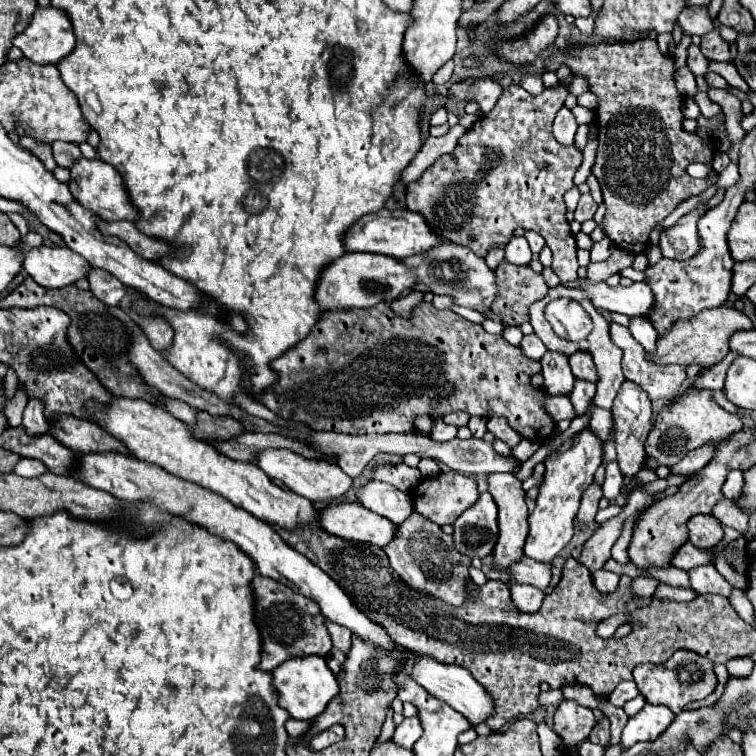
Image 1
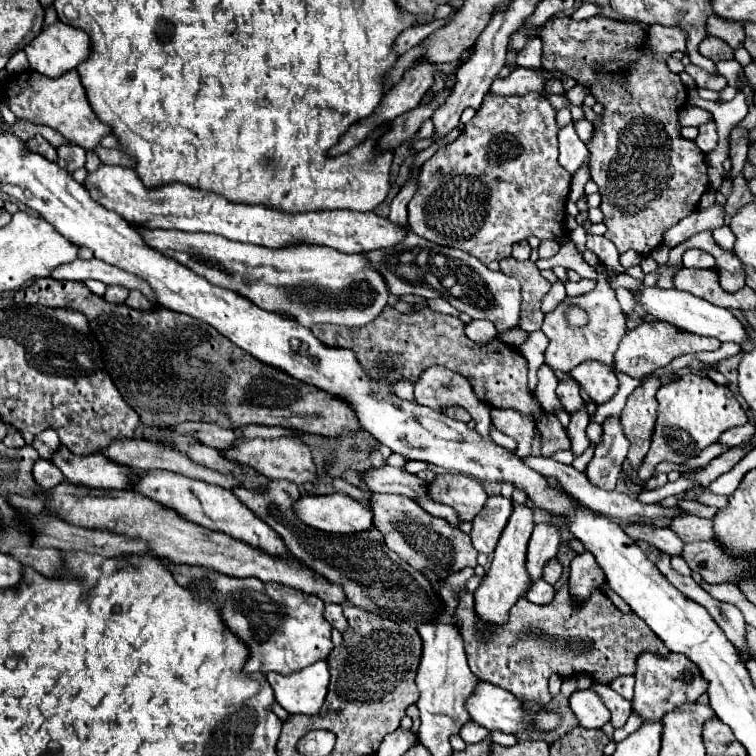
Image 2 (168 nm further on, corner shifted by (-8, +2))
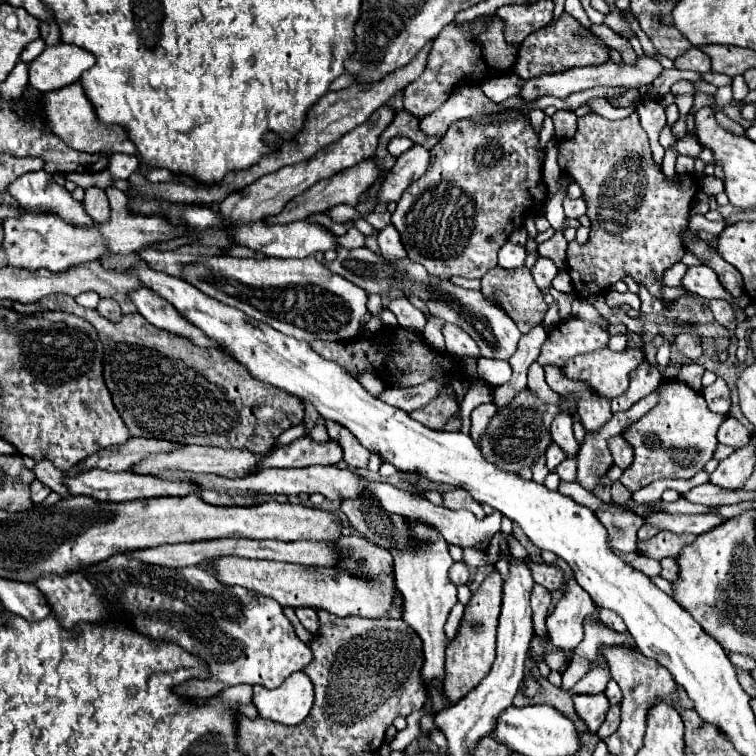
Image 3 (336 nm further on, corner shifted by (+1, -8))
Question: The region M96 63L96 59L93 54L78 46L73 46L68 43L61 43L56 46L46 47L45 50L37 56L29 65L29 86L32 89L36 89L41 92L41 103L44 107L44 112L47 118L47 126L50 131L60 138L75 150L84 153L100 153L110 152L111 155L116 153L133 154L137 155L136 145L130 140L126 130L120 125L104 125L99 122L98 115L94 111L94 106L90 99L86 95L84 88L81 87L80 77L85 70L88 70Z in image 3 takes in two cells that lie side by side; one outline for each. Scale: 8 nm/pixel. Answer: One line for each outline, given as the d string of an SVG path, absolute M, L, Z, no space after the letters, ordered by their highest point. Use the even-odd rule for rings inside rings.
M61 43L56 46L46 47L29 65L29 86L41 94L61 90L80 81L85 70L88 70L96 63L93 54L78 46L68 43Z
M76 82L61 90L43 93L41 103L47 118L47 126L50 131L75 150L84 153L110 152L137 155L136 145L130 140L126 130L120 125L104 125L99 122L98 115L94 111L94 106L86 95L81 83Z

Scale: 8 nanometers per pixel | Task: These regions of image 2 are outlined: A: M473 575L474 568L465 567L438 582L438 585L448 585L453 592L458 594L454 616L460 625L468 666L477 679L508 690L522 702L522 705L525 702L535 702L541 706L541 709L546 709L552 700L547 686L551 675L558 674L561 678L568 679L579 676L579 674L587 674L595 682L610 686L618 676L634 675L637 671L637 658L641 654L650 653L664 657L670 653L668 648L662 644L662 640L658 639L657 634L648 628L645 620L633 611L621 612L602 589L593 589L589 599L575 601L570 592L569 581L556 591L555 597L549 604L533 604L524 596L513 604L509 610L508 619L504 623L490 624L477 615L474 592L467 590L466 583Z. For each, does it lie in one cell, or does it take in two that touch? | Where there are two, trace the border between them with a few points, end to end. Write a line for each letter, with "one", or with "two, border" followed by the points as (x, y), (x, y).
A: one

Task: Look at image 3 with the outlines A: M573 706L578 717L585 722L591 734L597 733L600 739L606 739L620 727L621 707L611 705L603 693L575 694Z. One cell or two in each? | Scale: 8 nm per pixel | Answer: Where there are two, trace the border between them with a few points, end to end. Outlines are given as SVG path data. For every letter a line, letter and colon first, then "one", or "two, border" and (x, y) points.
A: two, border (611, 705), (605, 713), (597, 732)

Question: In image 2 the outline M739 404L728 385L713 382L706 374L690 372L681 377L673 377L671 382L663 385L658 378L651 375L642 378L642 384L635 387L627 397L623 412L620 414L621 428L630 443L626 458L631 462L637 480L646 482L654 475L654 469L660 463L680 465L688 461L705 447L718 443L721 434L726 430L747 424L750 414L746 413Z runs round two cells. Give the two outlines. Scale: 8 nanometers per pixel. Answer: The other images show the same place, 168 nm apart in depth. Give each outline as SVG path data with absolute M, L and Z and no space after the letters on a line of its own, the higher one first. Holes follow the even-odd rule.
M690 372L681 377L673 377L671 382L659 387L656 400L658 410L651 447L635 473L639 482L646 482L652 477L655 467L660 463L680 465L688 461L705 447L718 443L726 430L747 424L750 417L739 405L728 385L713 382L706 374Z
M651 375L642 378L642 384L635 387L627 397L620 414L621 428L630 443L626 458L633 466L633 474L640 469L642 460L651 447L658 410L656 394L660 386L658 378Z

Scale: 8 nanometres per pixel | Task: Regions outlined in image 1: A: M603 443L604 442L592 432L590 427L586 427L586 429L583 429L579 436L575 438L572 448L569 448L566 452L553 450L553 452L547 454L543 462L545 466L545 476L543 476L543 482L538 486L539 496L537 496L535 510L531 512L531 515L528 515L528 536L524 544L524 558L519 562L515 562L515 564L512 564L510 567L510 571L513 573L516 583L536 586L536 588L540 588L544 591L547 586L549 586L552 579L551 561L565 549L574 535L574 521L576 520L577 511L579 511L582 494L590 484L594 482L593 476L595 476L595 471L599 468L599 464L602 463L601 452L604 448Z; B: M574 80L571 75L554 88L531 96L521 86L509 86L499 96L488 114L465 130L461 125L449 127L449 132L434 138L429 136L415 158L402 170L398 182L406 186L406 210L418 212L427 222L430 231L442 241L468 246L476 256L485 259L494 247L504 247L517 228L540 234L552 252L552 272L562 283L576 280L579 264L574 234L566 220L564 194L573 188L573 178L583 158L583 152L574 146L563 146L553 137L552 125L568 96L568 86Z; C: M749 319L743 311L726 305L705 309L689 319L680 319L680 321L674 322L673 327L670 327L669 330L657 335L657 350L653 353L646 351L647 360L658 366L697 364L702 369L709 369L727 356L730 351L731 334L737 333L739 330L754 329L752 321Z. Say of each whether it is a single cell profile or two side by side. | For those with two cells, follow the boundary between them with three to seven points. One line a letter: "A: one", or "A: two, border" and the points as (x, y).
A: two, border (524, 557), (537, 560), (550, 563)
B: two, border (466, 130), (449, 153), (441, 155), (418, 179), (406, 187)
C: one

